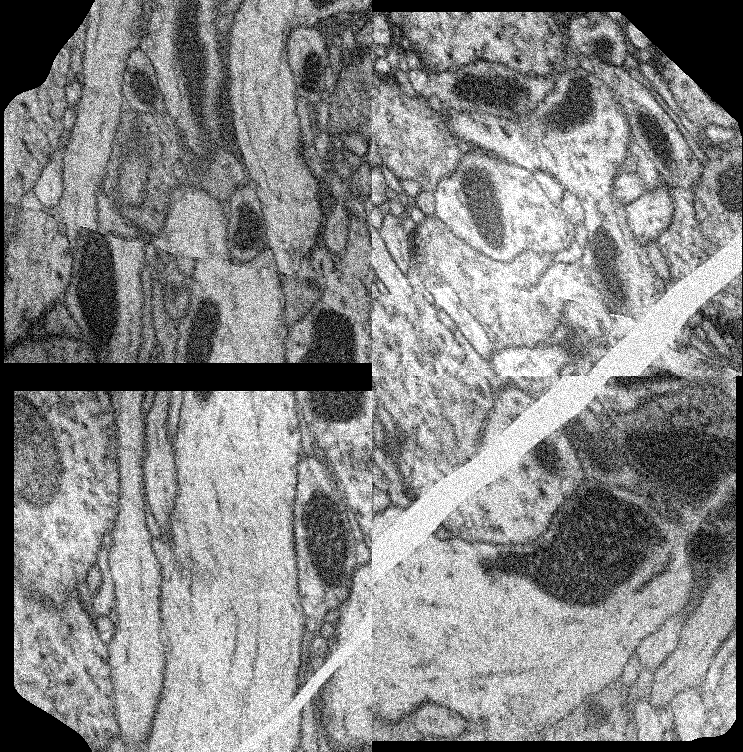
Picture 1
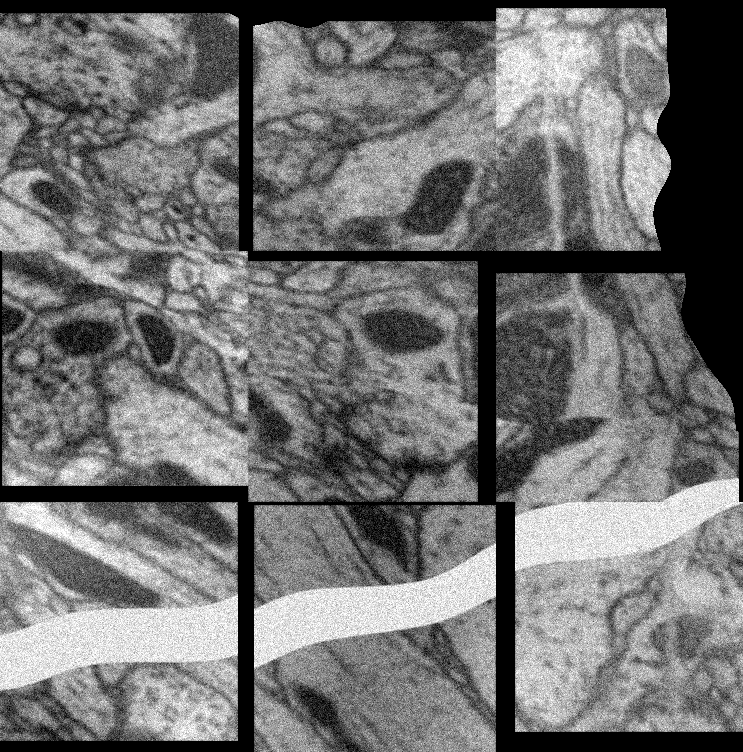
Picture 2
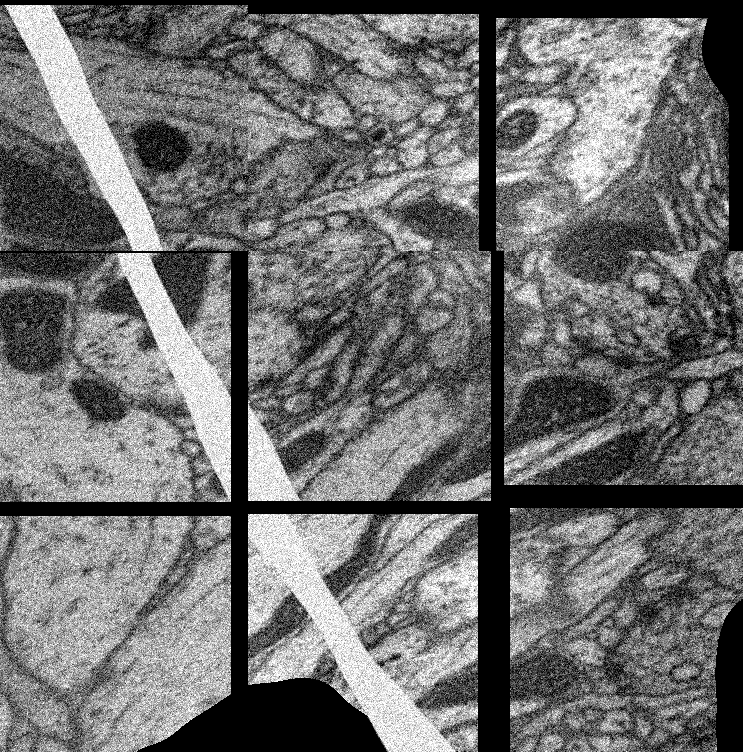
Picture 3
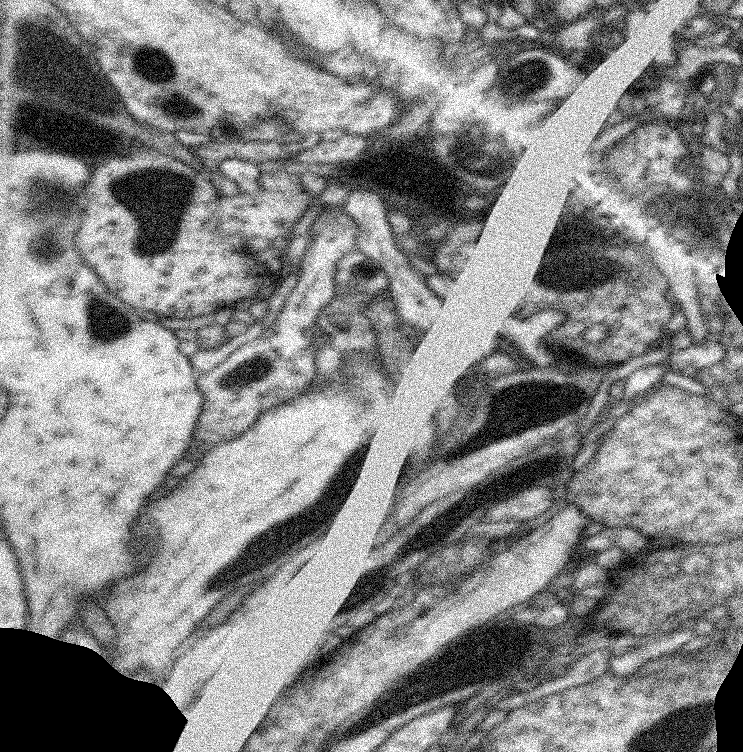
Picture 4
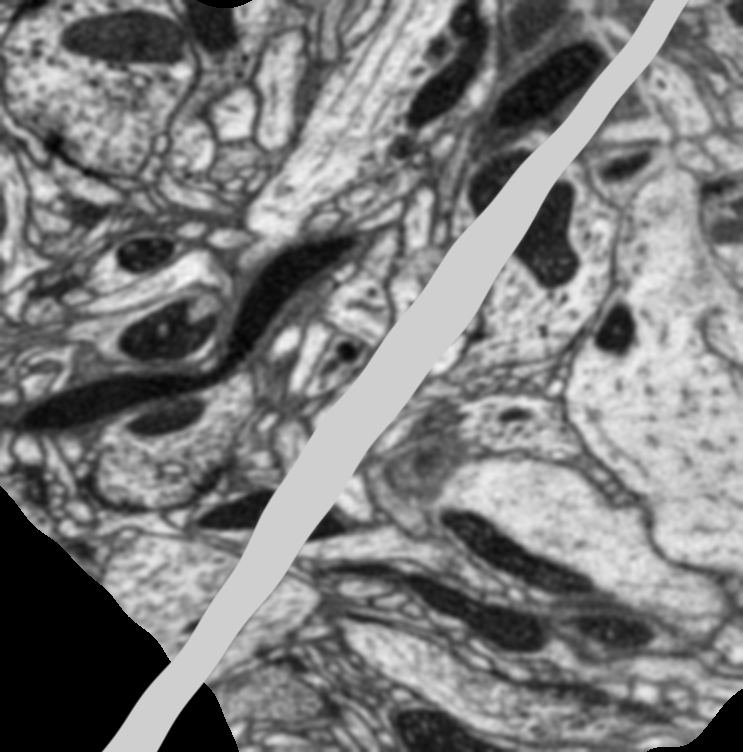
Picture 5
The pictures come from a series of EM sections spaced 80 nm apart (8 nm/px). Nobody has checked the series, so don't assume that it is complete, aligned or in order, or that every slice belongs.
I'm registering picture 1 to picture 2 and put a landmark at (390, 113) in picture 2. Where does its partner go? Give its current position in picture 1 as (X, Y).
(613, 271)

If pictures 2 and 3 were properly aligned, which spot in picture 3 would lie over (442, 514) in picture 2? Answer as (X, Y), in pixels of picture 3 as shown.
(163, 452)

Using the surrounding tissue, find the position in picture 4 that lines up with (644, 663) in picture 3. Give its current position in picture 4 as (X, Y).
(628, 612)

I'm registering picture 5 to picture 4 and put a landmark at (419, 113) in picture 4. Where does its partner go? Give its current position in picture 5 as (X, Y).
(242, 239)

